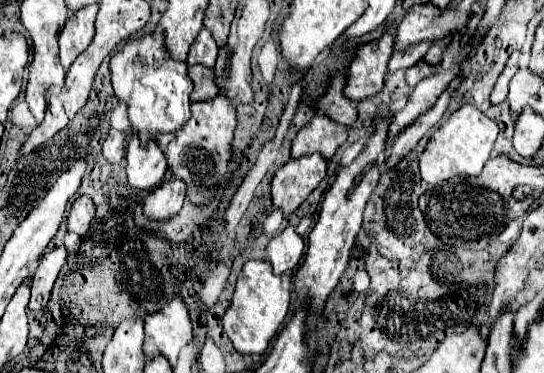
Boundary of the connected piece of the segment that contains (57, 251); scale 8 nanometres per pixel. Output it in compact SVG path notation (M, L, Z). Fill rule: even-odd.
M58 246L58 248L54 248L42 256L42 260L36 268L36 274L32 278L32 298L28 304L30 310L42 310L48 304L54 282L60 274L62 266L66 264L66 254L68 254L66 248Z

